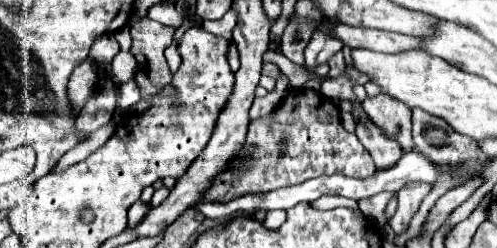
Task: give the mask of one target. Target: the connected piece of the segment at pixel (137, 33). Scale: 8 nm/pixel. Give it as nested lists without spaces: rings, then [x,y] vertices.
[[[141,18],[137,24],[131,24],[131,52],[139,62],[139,74],[135,74],[135,80],[143,98],[153,96],[171,80],[163,52],[171,44],[173,32],[173,26],[165,26],[149,18]]]

